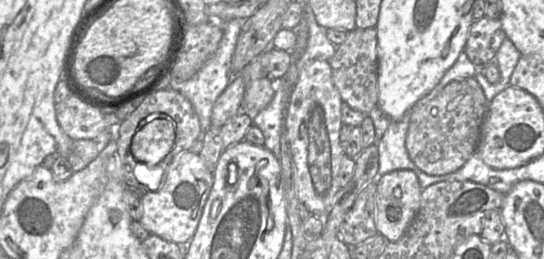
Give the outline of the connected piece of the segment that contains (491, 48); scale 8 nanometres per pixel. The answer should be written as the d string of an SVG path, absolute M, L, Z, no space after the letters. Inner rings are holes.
M484 16L474 20L470 26L463 51L474 65L484 66L495 57L506 37L500 19Z

